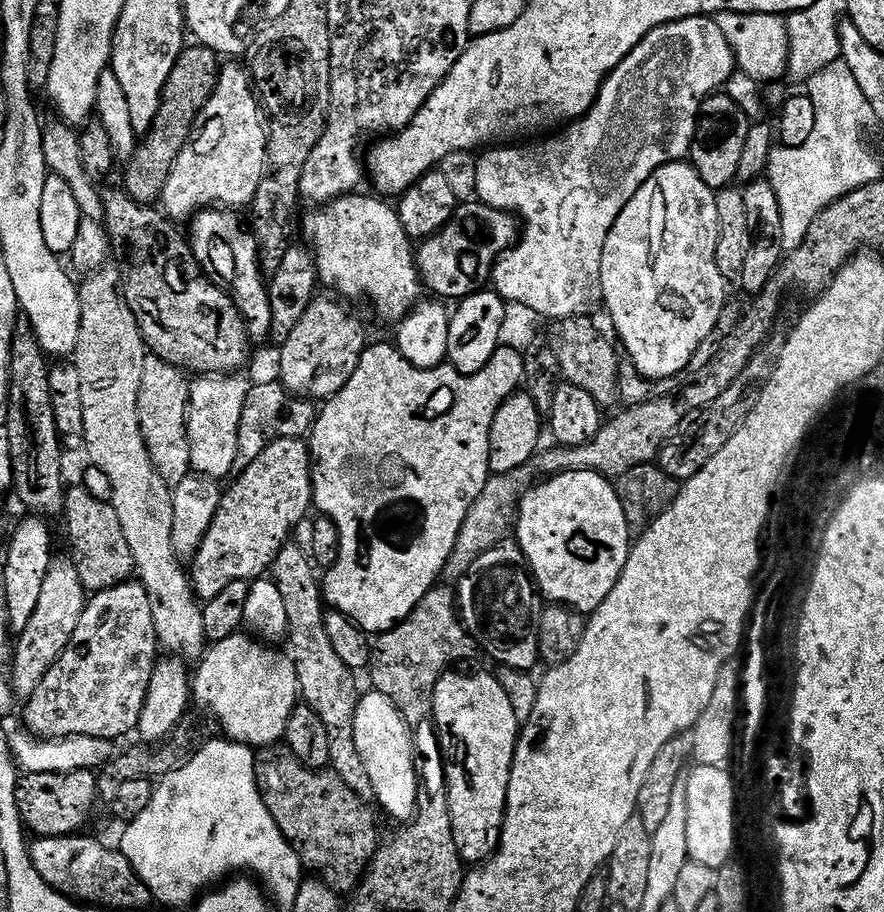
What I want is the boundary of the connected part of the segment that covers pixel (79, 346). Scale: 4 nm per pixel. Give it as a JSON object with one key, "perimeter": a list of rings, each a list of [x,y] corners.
{"perimeter":[[[105,267],[97,273],[93,273],[90,277],[87,277],[84,284],[79,285],[79,334],[76,342],[76,350],[74,353],[74,367],[77,370],[78,378],[81,382],[81,414],[82,424],[80,427],[80,433],[84,438],[84,446],[88,454],[89,460],[108,478],[108,482],[112,488],[110,494],[110,503],[115,511],[116,517],[119,520],[119,525],[122,526],[123,537],[126,538],[127,545],[130,546],[130,554],[134,558],[136,567],[134,569],[135,575],[138,577],[138,582],[146,590],[146,598],[150,598],[150,614],[154,618],[154,630],[156,631],[156,639],[159,647],[164,648],[166,653],[171,654],[176,658],[183,658],[185,661],[196,662],[200,657],[204,655],[206,651],[206,637],[204,631],[204,618],[201,601],[198,599],[193,585],[190,583],[190,576],[187,571],[184,572],[180,569],[178,563],[178,557],[174,553],[171,546],[171,524],[172,524],[172,502],[170,499],[169,487],[164,484],[156,474],[156,469],[152,467],[152,459],[148,456],[148,451],[144,445],[144,439],[142,438],[142,430],[140,429],[140,423],[138,422],[138,394],[140,393],[140,382],[142,380],[142,366],[144,365],[144,357],[146,355],[146,345],[141,338],[141,332],[137,326],[133,312],[129,306],[127,306],[123,291],[120,287],[119,271],[113,267]]]}

